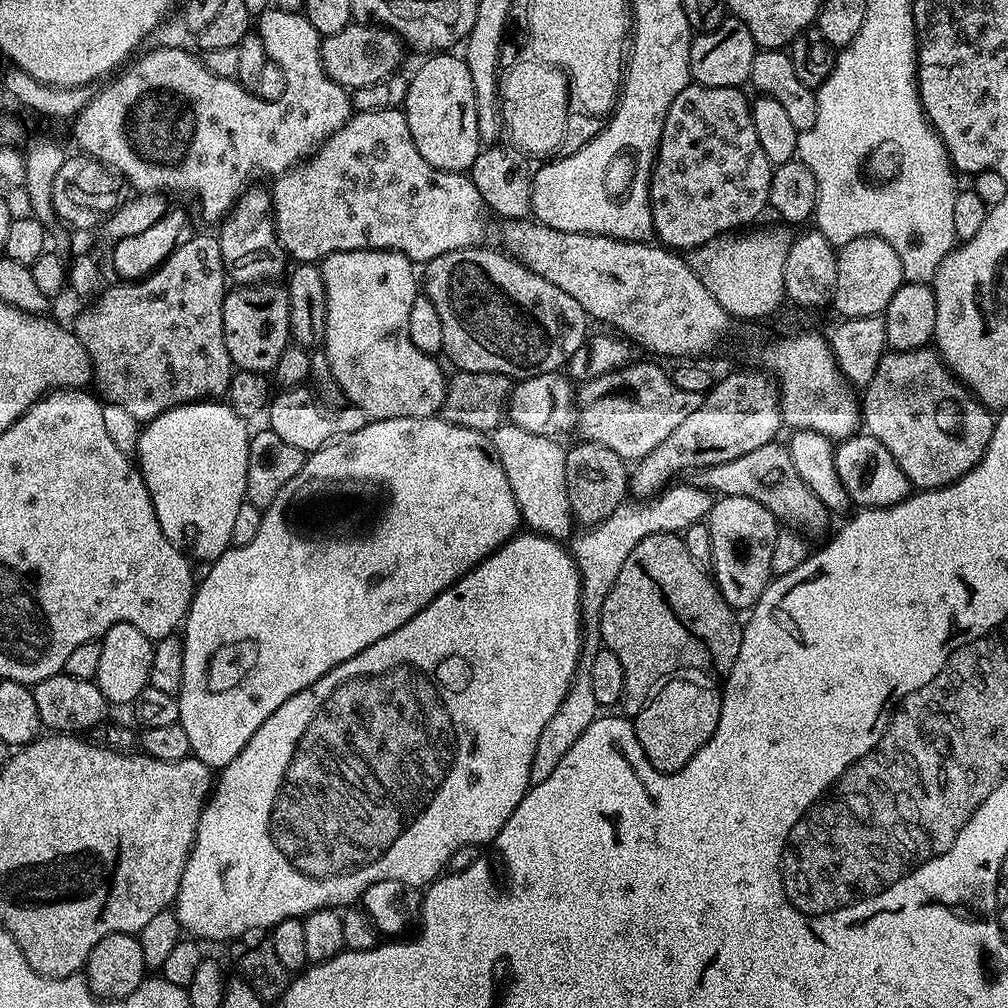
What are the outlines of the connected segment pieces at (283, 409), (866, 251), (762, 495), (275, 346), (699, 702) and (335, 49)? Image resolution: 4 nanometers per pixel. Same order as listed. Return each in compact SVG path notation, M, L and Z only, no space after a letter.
M288 386L273 395L272 402L269 404L266 413L266 424L267 427L274 430L274 434L278 434L278 438L283 438L285 442L290 442L290 446L298 446L298 450L302 450L305 454L311 454L333 443L349 430L355 430L365 423L366 417L361 408L348 406L345 409L341 416L335 416L330 409L324 408L323 402L308 389L308 386Z
M859 236L850 242L839 245L836 261L838 262L838 286L832 304L841 312L839 314L841 317L850 320L883 314L888 309L890 298L894 298L894 294L900 289L900 285L905 283L899 254L894 250L894 246L890 246L890 242L886 242L877 236Z
M780 442L758 446L758 450L752 450L750 454L744 454L742 458L734 458L730 462L722 462L718 466L695 469L691 473L690 483L695 488L705 488L707 492L713 493L717 497L745 496L750 498L754 502L766 506L766 510L770 510L770 514L774 514L781 525L808 538L820 536L828 528L828 519L830 519L828 507L820 501L818 494L814 494L814 490L810 490L810 486L806 486L806 482L802 482L802 478L798 476L798 470L794 468L794 462L790 460L787 447Z
M261 282L225 291L222 302L222 334L226 338L226 350L237 369L271 373L278 358L282 358L288 349L292 335L287 287L280 282Z
M675 678L634 718L636 736L643 752L659 772L678 772L708 744L721 717L723 695L714 686L704 687Z
M353 22L341 32L327 37L322 48L324 69L332 80L344 85L345 89L355 90L377 84L388 79L397 71L400 59L406 53L406 45L391 28L377 26L372 22Z

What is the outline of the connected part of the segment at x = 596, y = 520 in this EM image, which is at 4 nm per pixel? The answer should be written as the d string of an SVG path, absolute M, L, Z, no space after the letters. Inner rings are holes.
M589 440L576 442L565 454L565 474L568 483L569 506L581 525L600 524L630 496L630 468L621 456L601 444Z

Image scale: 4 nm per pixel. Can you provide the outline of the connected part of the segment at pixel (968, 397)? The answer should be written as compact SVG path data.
M928 346L905 352L885 351L874 370L874 378L870 378L862 392L862 424L867 435L878 438L890 450L894 462L898 462L916 490L944 488L961 480L986 454L993 423L993 413L957 380L939 351Z

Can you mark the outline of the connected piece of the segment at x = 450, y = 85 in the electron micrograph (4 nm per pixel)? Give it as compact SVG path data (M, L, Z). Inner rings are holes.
M432 54L416 73L411 73L408 93L402 105L418 154L443 172L467 173L479 154L480 112L474 78L463 55Z

